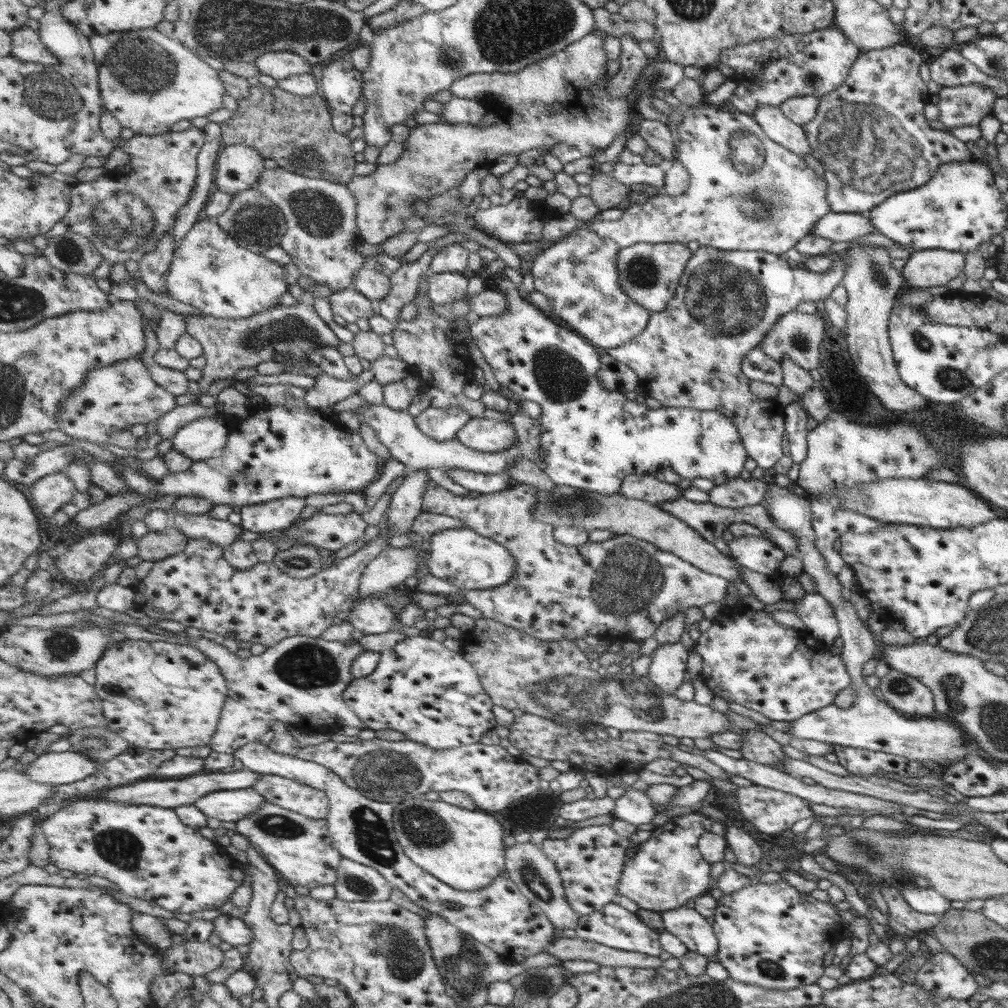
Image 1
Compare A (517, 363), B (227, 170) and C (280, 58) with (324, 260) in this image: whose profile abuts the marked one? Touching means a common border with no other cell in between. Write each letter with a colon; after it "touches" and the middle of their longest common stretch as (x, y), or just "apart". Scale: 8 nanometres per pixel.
A: apart
B: touches (259, 178)
C: apart

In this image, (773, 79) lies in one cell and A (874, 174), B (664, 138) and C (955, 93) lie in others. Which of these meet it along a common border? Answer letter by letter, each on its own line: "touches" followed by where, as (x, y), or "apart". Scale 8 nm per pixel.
A: touches (844, 78)
B: apart
C: apart

